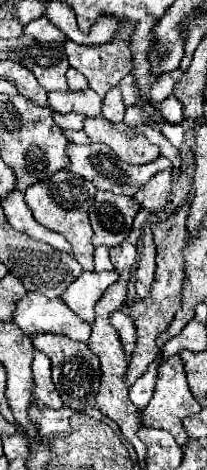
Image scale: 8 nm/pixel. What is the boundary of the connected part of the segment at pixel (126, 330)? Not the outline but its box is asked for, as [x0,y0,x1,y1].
[110,311,136,357]

